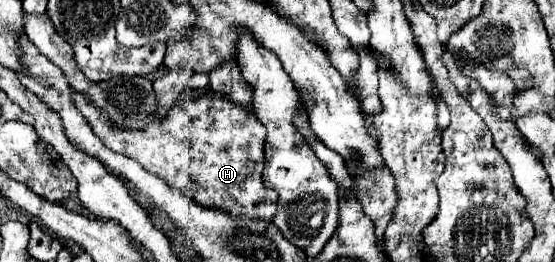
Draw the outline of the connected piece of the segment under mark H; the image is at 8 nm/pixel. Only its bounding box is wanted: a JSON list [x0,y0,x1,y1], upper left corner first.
[73,91,277,221]

